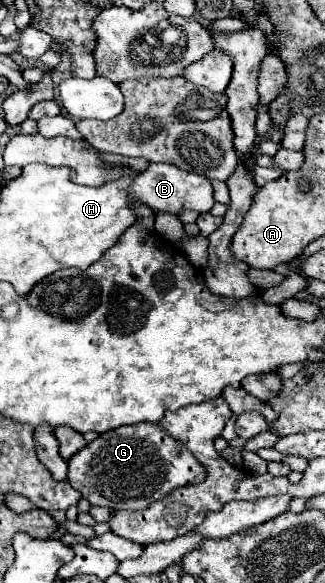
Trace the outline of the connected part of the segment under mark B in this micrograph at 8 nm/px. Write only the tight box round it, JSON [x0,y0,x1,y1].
[131,163,213,213]

